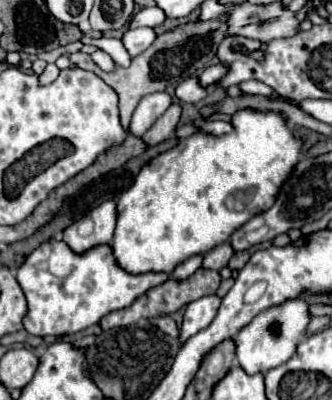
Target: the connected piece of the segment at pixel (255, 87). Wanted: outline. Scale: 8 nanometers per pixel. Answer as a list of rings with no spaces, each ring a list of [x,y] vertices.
[[[257,80],[242,82],[238,87],[242,92],[248,94],[257,94],[261,96],[269,96],[269,94],[273,94],[273,90],[271,90],[271,88],[267,88],[267,84],[263,84],[263,82],[259,82]]]

